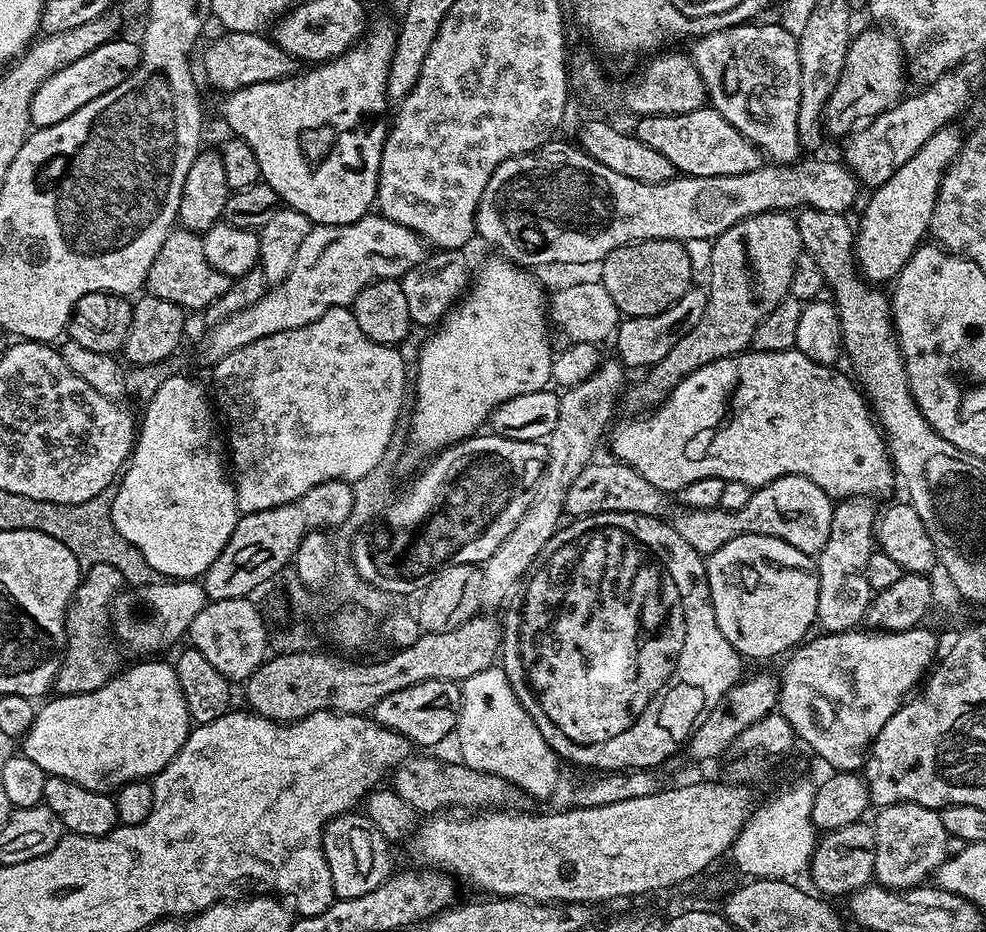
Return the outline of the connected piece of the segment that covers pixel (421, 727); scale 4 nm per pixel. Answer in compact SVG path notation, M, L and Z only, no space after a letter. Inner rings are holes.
M431 680L394 690L376 703L374 719L384 728L402 734L413 745L436 744L453 735L459 722L461 685L454 680Z

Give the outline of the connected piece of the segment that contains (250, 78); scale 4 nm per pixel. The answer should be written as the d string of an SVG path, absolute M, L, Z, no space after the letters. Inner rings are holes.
M229 32L221 37L209 46L204 56L204 72L214 87L221 88L221 93L236 92L240 88L249 88L251 84L274 82L297 75L296 57L286 54L275 39L263 40L260 32Z

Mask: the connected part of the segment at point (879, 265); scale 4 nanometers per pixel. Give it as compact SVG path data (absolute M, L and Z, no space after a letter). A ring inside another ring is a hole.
M956 126L938 130L930 138L930 142L926 142L926 146L922 146L922 150L918 150L918 154L914 154L914 158L910 158L910 162L906 162L906 166L897 168L894 174L890 174L890 178L886 178L886 182L878 185L869 195L872 197L869 198L868 205L865 206L864 213L860 216L860 224L858 220L858 227L854 232L856 237L856 262L865 280L869 282L880 282L876 280L895 281L906 266L906 262L920 247L925 237L929 235L934 206L940 193L940 183L948 167L960 155L961 147L962 132L960 136Z

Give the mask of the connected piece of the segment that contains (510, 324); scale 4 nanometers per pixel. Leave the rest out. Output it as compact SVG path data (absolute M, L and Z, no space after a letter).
M493 255L493 260L488 260L480 269L475 269L474 275L470 280L470 287L460 297L459 301L453 305L451 311L445 313L443 320L435 325L432 337L425 339L420 348L420 356L414 363L414 388L416 384L416 400L411 401L412 406L412 430L411 443L420 452L435 454L441 452L443 448L451 448L452 445L466 440L470 436L475 436L489 423L489 416L500 404L509 402L512 398L518 397L522 392L530 393L542 391L546 386L553 383L552 363L554 359L554 344L548 340L548 326L550 327L549 317L546 315L546 294L544 288L535 280L533 273L527 268L521 268L519 264L514 264L510 260L505 260L503 256Z

